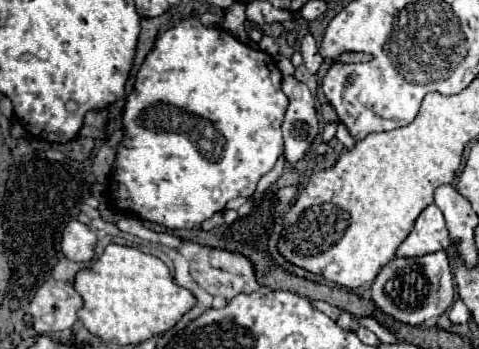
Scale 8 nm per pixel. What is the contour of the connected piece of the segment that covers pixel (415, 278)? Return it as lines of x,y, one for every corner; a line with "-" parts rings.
434,252
418,258
394,258
390,260
372,282
372,302
390,320
418,326
430,318
438,318
438,290
440,290
440,270
448,266
446,252

